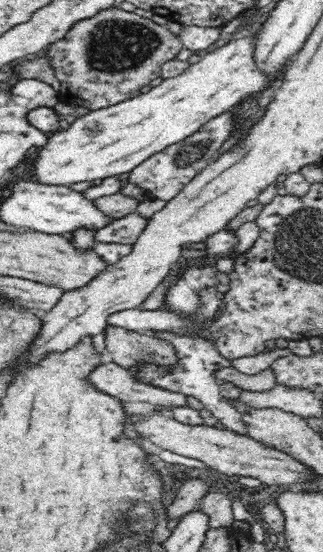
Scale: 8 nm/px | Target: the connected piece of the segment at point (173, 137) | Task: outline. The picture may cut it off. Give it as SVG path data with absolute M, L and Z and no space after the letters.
M245 36L207 53L201 61L173 78L163 79L147 93L92 110L76 118L69 128L55 131L47 142L34 149L27 181L47 186L70 186L79 182L98 182L131 171L161 152L196 133L212 118L228 112L231 106L253 93L261 93L281 80L283 72L263 74L253 60L254 36Z

